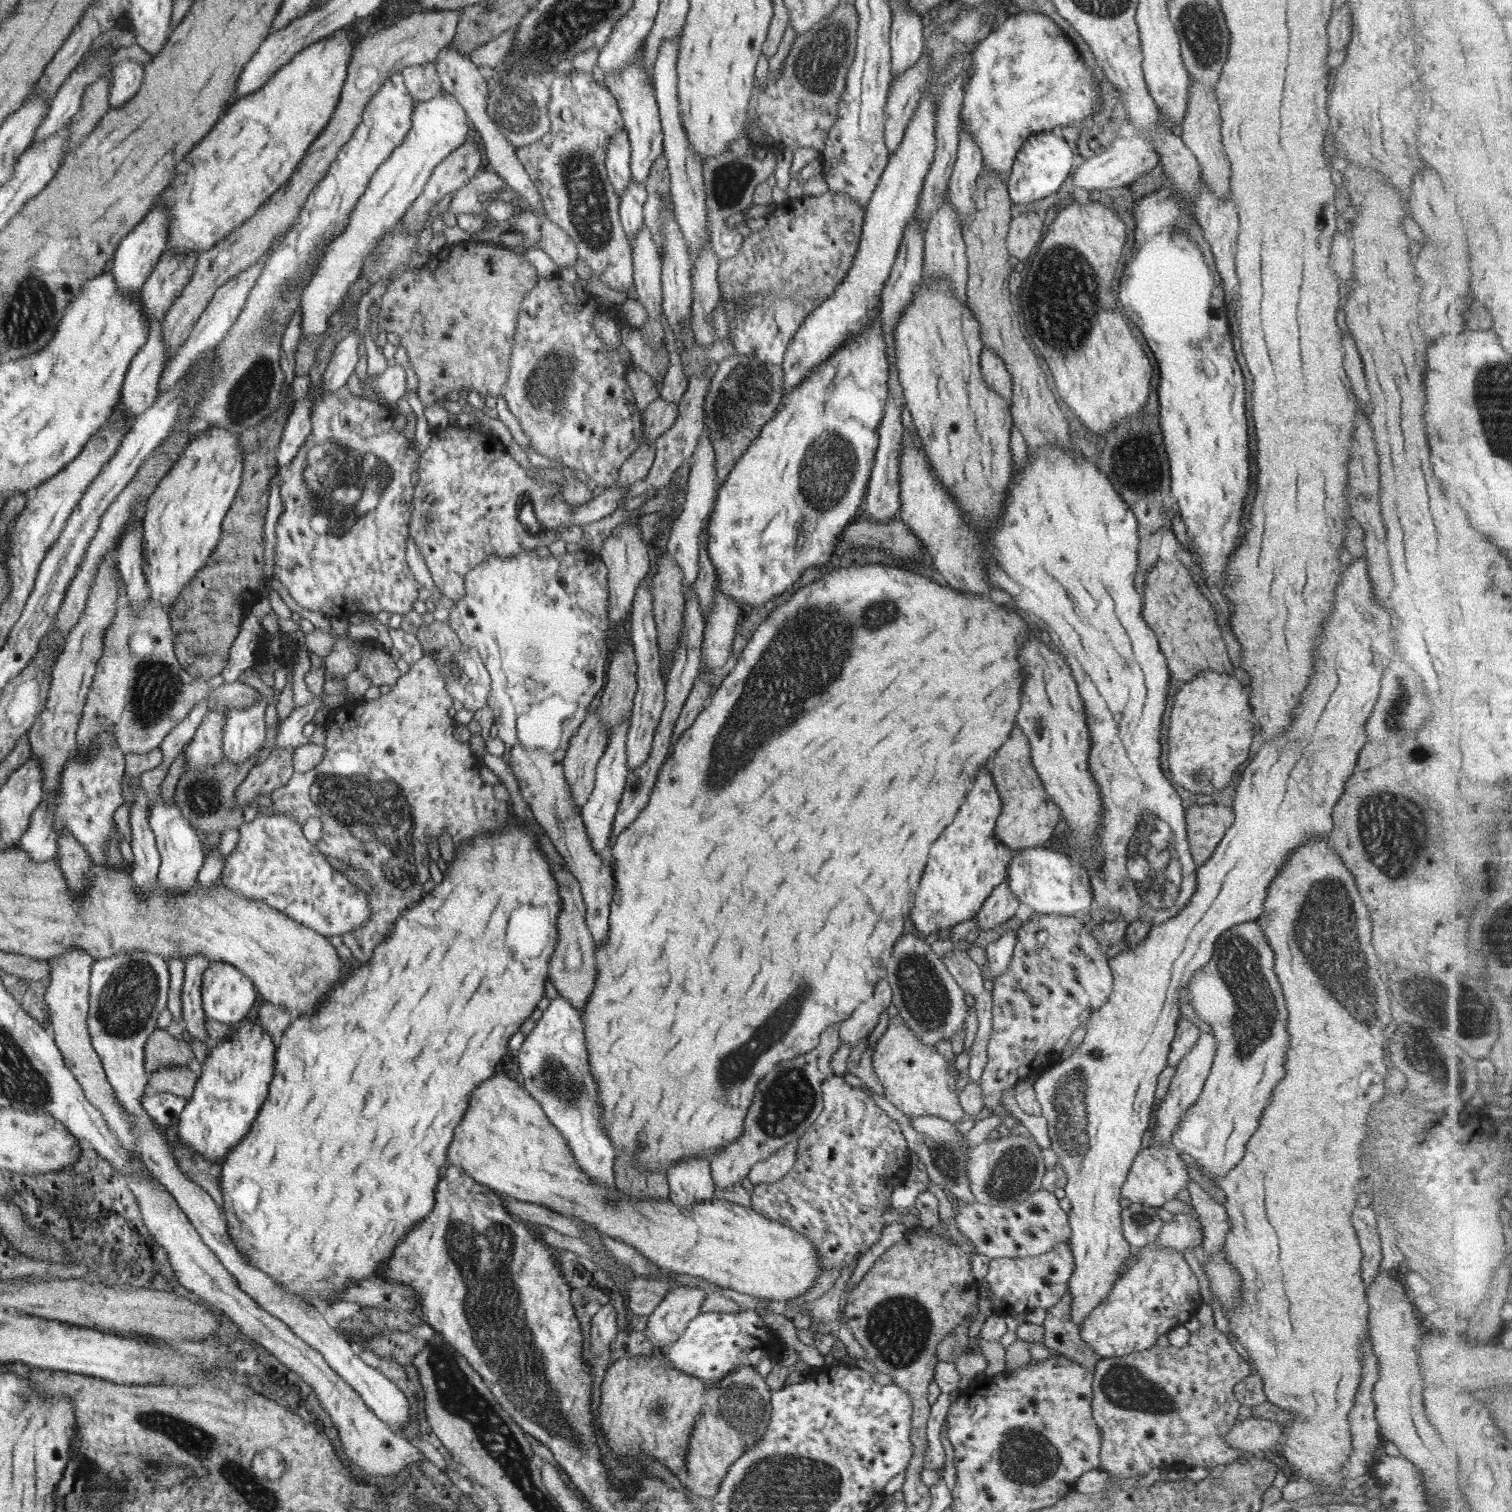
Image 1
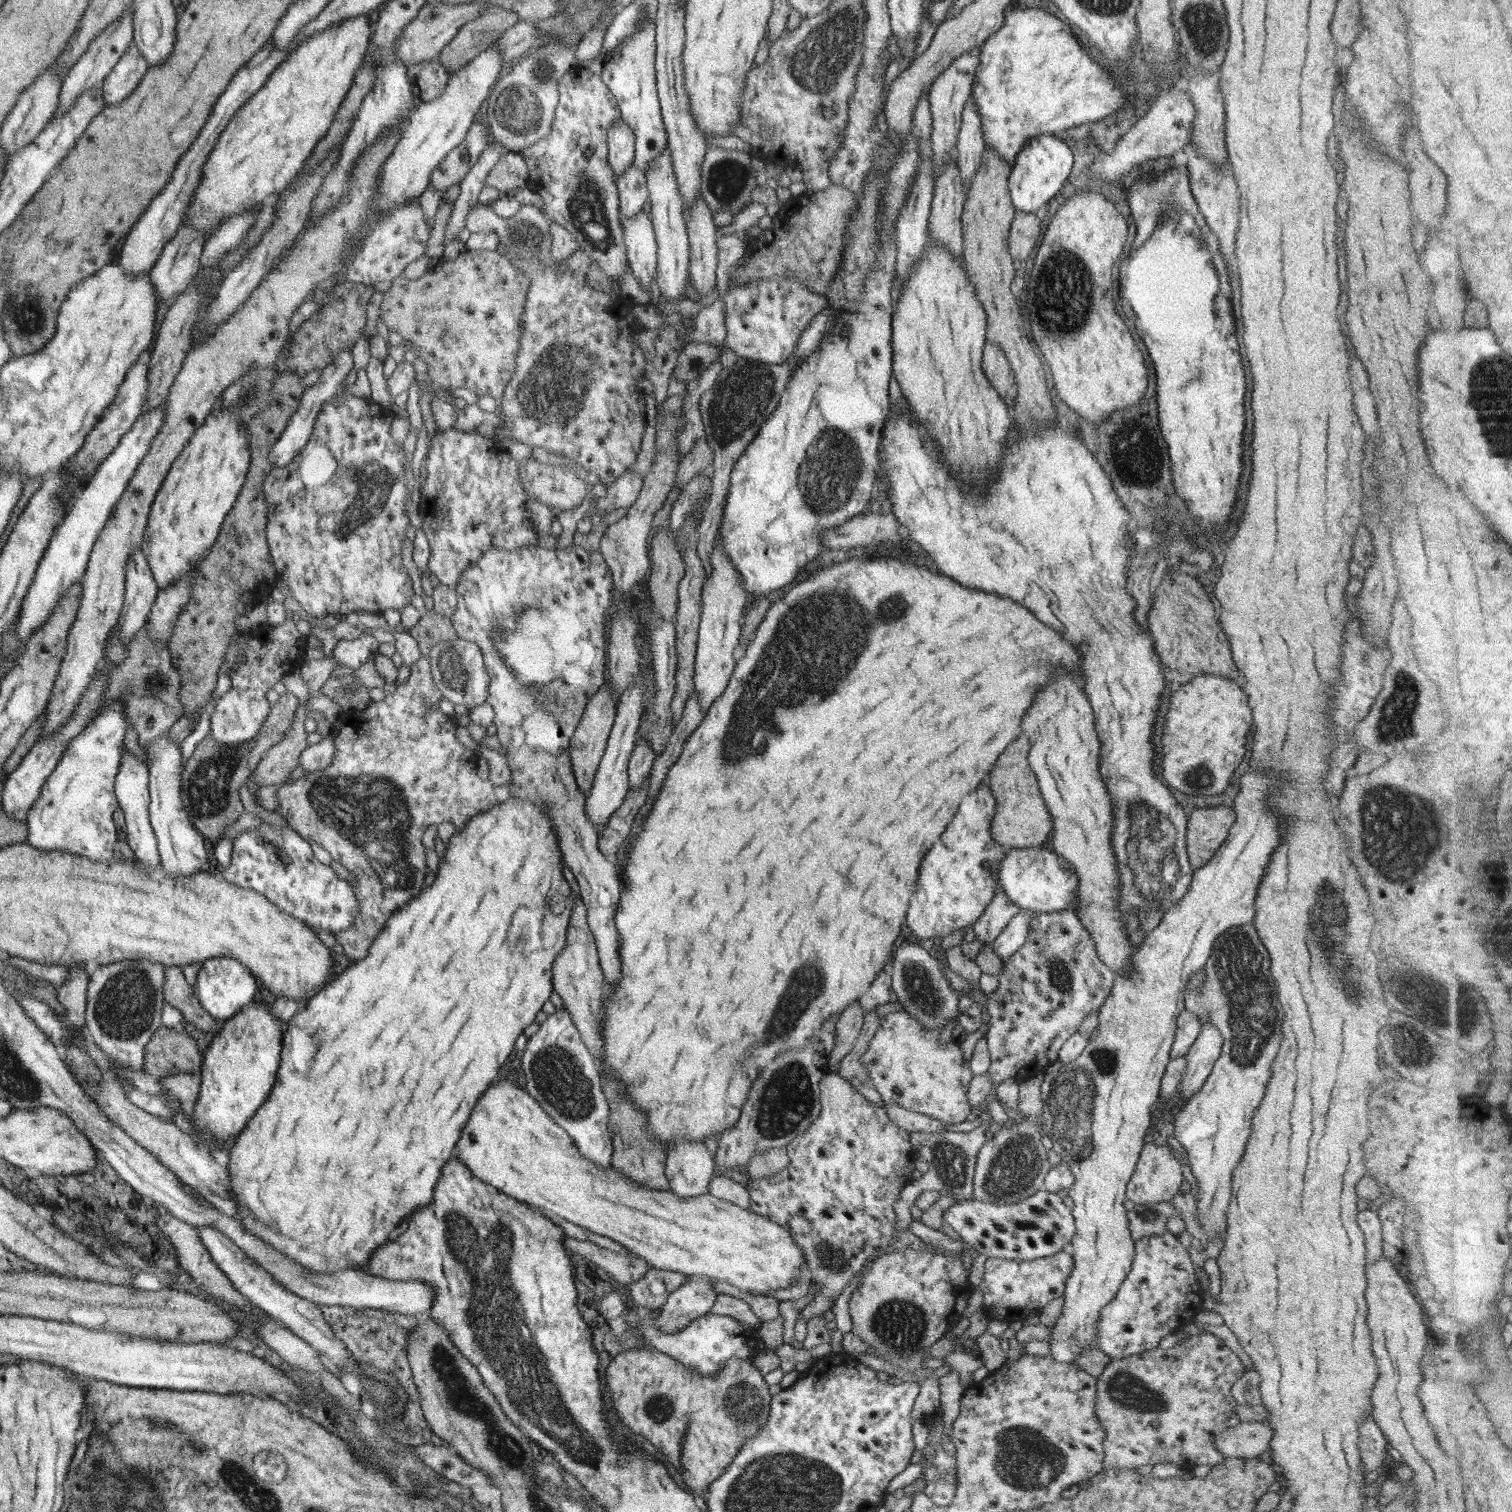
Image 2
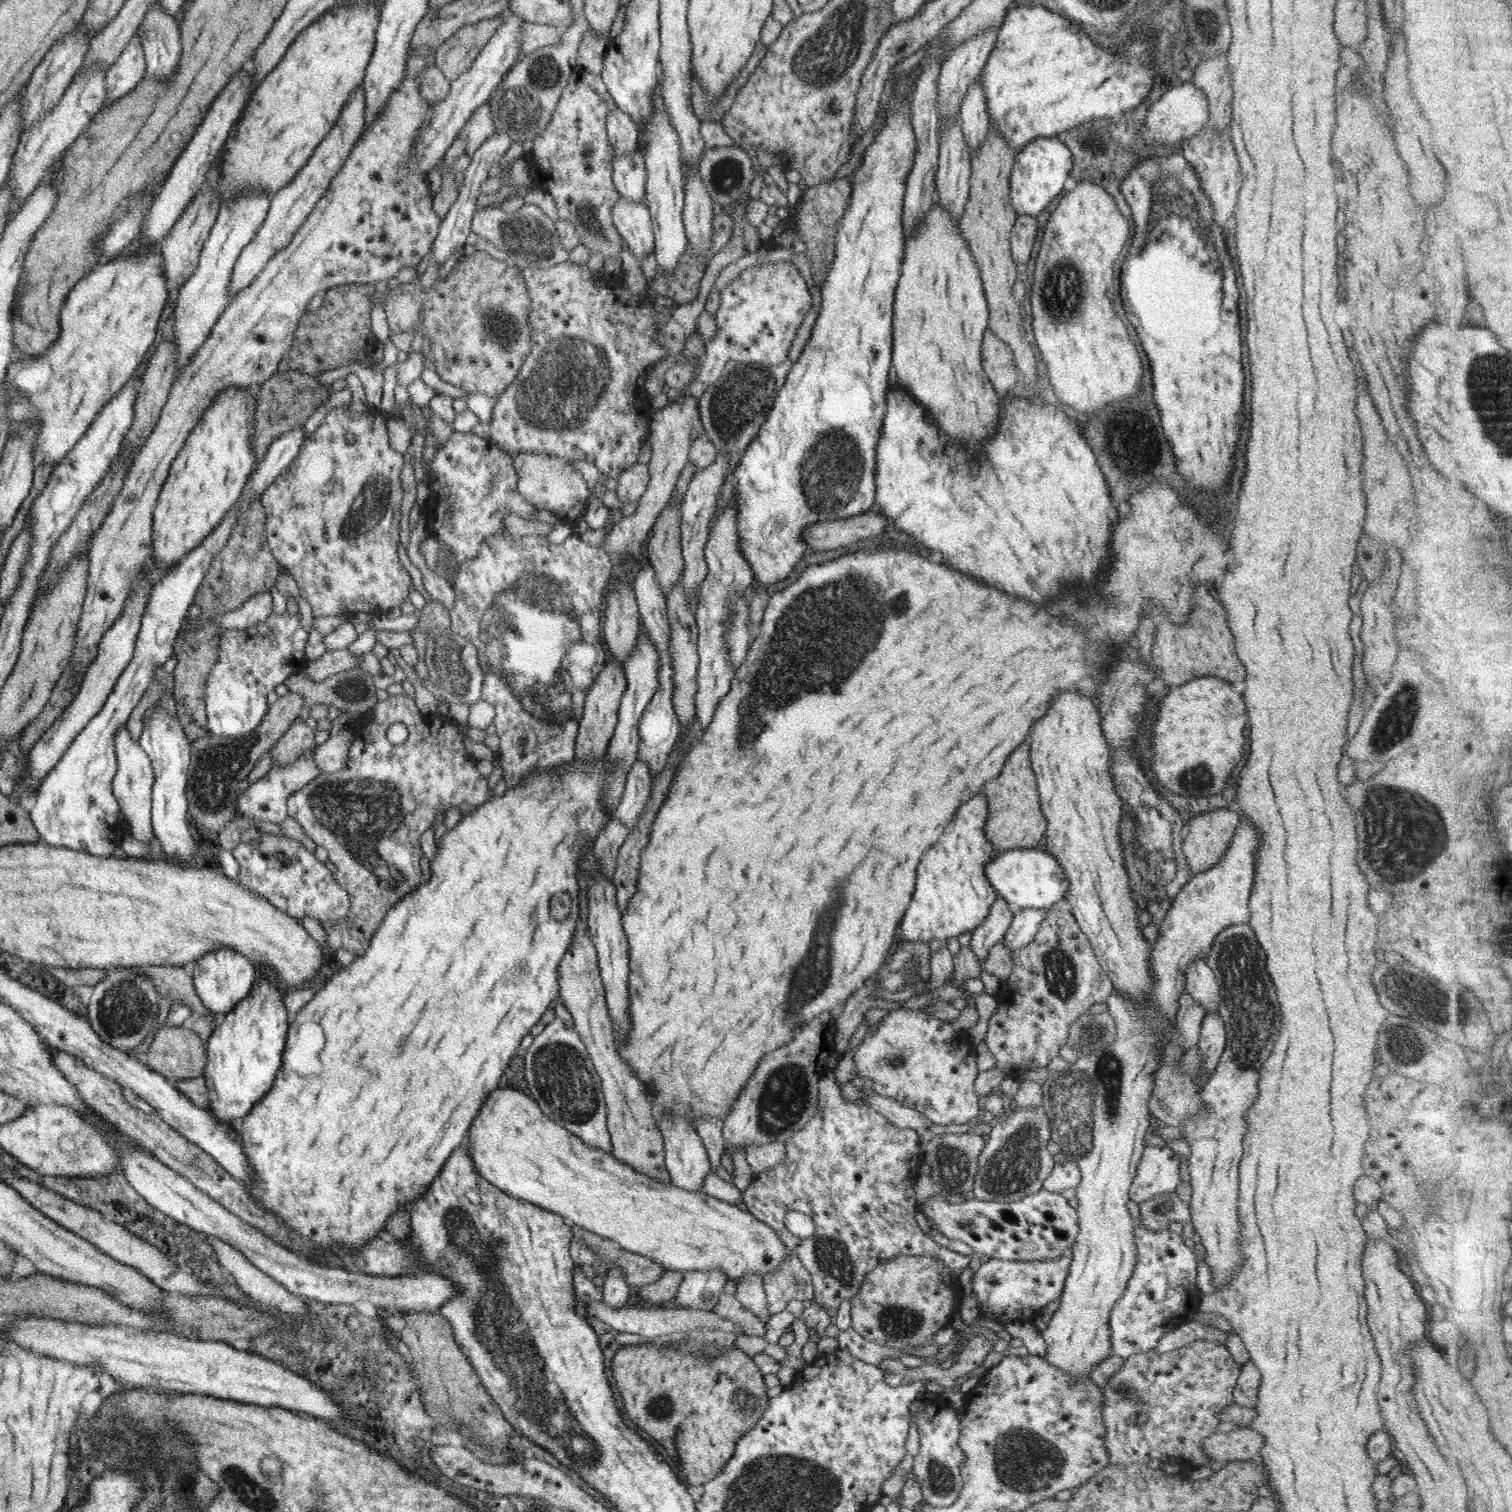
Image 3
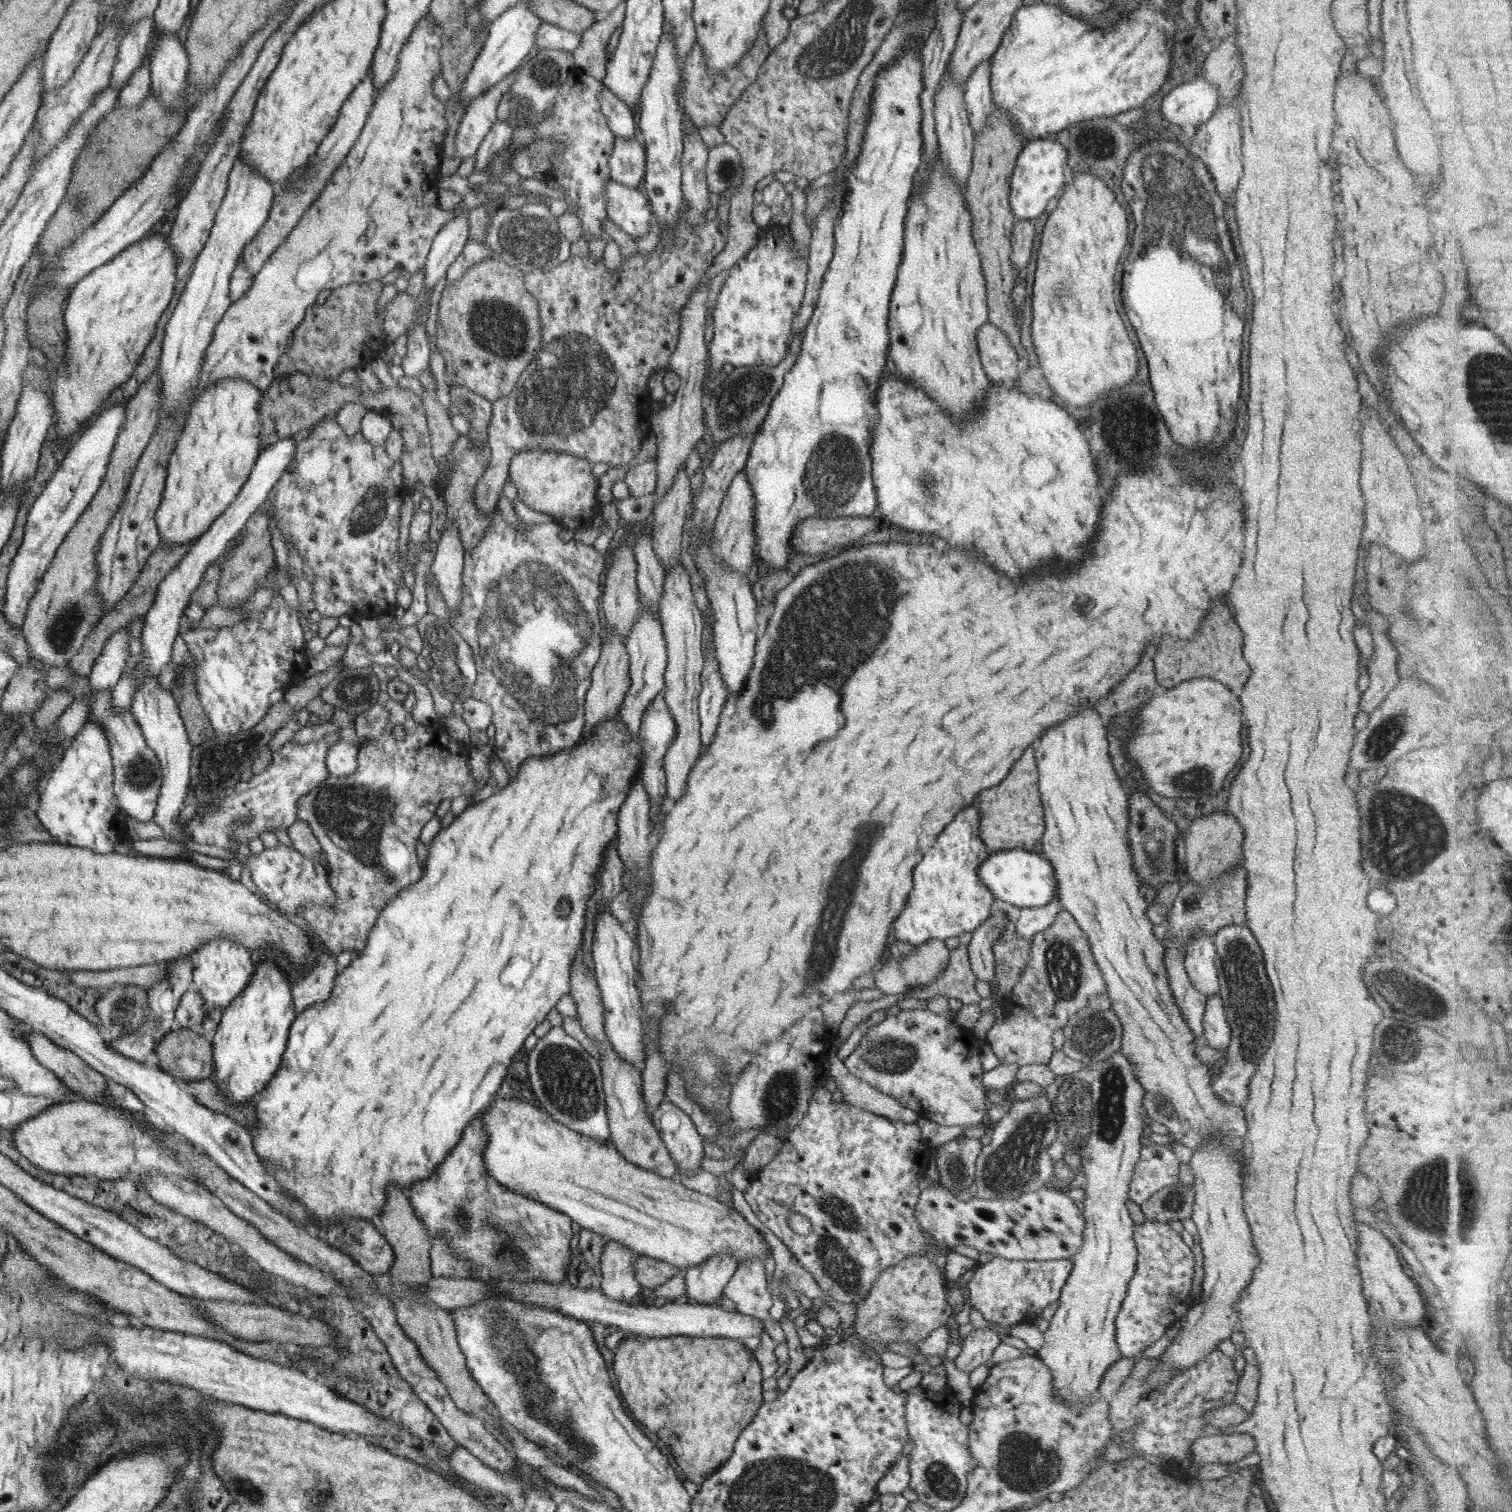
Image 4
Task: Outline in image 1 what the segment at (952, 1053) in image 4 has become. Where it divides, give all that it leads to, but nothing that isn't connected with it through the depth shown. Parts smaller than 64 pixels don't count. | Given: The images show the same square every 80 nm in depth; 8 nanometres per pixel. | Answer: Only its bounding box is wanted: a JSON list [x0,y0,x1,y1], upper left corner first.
[871,1015,963,1124]

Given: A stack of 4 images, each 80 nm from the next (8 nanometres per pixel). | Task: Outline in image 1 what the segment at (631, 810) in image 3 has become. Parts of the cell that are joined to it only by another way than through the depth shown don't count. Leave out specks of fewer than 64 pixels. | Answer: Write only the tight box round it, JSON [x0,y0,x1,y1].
[625,572,664,771]

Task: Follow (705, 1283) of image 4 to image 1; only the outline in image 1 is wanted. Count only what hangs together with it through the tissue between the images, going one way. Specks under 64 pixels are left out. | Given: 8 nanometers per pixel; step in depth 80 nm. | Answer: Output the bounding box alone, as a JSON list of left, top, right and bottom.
[645,1287,707,1349]

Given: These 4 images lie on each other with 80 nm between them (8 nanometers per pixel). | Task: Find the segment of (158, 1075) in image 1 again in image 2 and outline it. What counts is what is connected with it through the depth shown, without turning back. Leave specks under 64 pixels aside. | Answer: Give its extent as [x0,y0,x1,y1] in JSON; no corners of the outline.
[159,1073,201,1110]

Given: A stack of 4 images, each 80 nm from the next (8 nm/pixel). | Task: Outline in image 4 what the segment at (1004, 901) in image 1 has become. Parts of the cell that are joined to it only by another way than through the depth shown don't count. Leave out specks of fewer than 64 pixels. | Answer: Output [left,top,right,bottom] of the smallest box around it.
[966,909,1008,984]

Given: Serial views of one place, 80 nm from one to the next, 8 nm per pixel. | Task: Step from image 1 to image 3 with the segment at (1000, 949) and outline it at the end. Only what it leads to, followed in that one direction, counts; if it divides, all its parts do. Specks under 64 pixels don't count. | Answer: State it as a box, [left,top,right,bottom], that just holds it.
[1002,908,1047,951]

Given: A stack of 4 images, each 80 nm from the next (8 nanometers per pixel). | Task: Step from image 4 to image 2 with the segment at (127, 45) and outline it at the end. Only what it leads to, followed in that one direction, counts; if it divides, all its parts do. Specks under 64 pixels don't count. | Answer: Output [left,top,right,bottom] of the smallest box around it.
[101,43,148,105]

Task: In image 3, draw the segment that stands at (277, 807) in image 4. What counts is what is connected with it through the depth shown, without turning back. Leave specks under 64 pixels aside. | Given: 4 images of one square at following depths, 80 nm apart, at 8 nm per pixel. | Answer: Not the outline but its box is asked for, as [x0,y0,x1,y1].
[229,748,321,825]

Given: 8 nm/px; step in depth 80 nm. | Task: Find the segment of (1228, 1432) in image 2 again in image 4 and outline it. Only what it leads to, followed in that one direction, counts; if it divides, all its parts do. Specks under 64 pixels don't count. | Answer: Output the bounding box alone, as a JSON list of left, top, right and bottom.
[1190,1434,1255,1469]

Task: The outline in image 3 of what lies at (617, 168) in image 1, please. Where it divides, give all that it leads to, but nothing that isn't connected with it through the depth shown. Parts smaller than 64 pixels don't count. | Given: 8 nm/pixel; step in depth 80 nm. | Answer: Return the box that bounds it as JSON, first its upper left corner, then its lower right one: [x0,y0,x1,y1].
[605,108,637,157]

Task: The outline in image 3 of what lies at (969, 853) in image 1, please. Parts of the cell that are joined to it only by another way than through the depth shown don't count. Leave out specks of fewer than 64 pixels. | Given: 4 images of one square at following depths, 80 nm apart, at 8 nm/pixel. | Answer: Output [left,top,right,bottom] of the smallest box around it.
[898,794,997,942]

